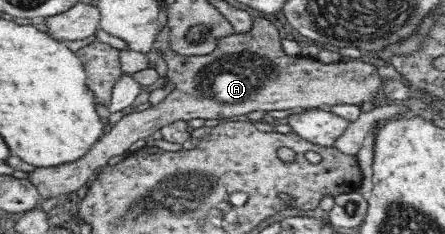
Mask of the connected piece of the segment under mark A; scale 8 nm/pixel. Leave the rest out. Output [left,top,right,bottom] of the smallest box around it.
[29,17,384,203]

